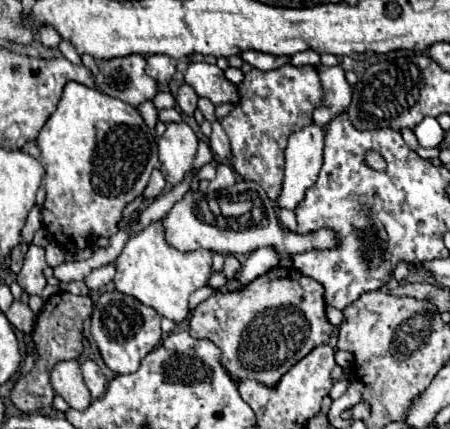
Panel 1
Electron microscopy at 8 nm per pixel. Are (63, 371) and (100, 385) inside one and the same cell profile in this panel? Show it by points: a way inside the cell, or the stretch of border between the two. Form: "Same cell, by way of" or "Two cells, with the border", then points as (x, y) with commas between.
Two cells, with the border (81, 360), (80, 368), (83, 374), (84, 382), (86, 383), (86, 388), (88, 388), (88, 390), (90, 391), (91, 401)

